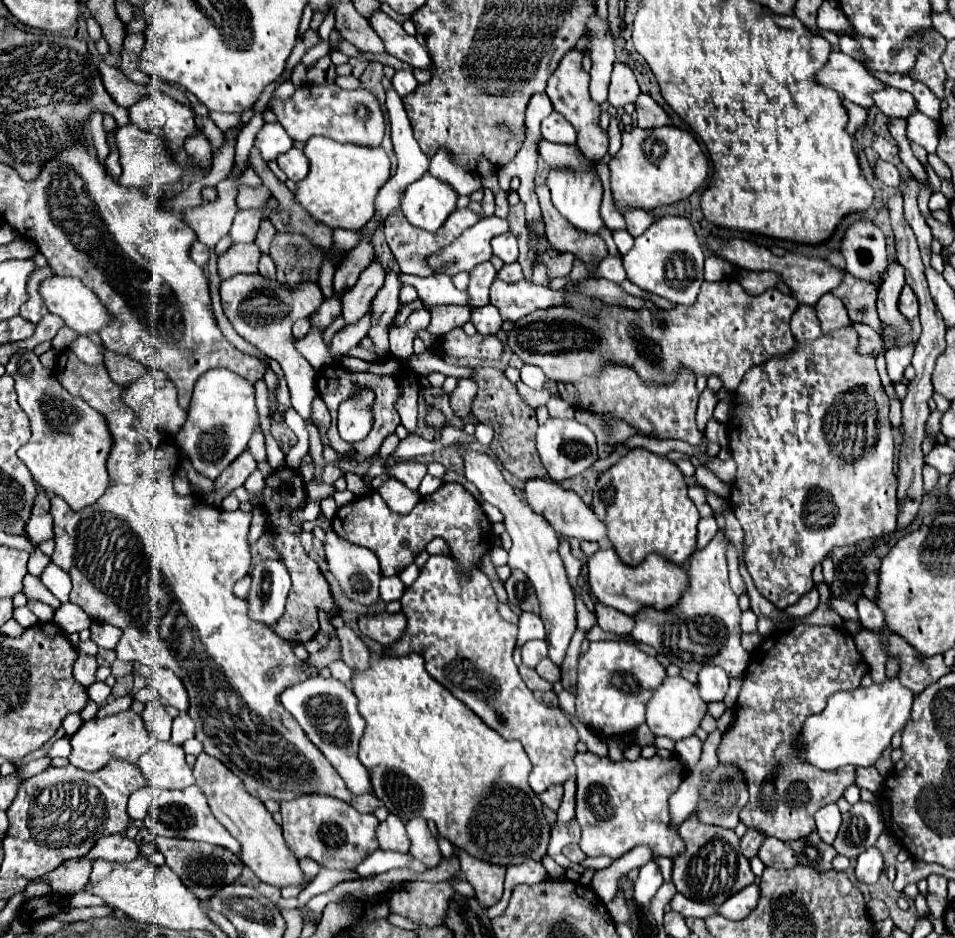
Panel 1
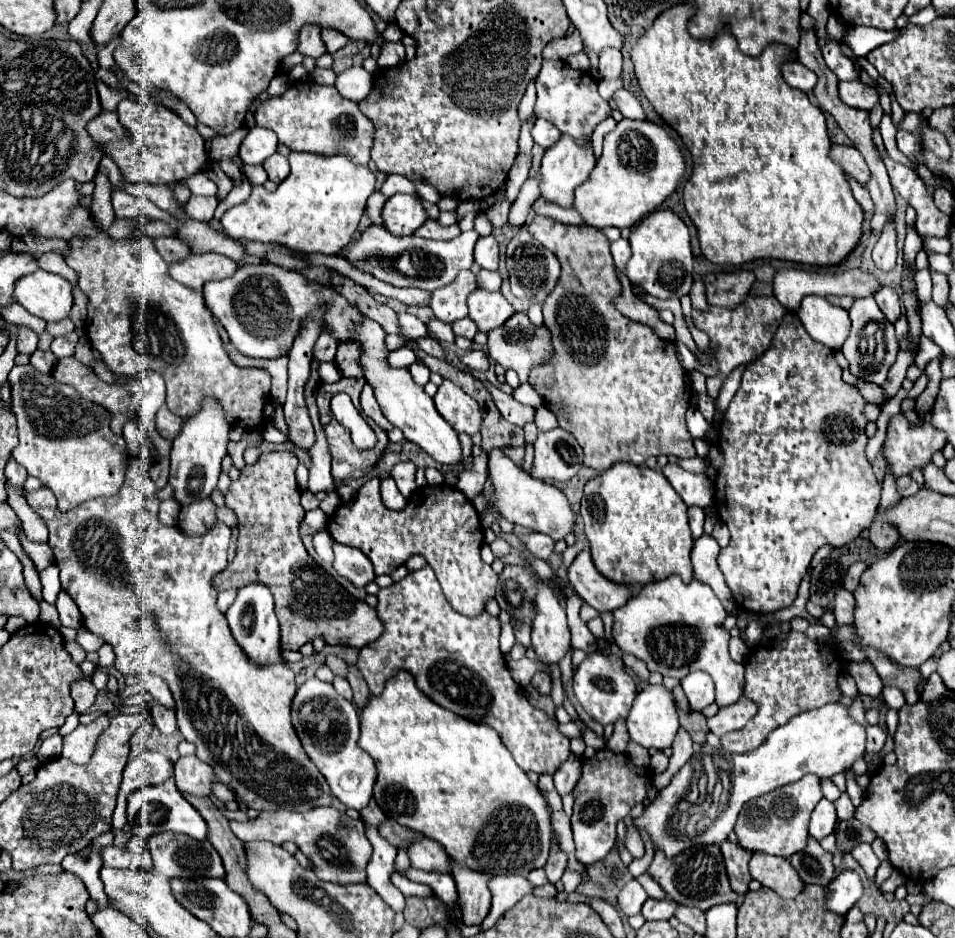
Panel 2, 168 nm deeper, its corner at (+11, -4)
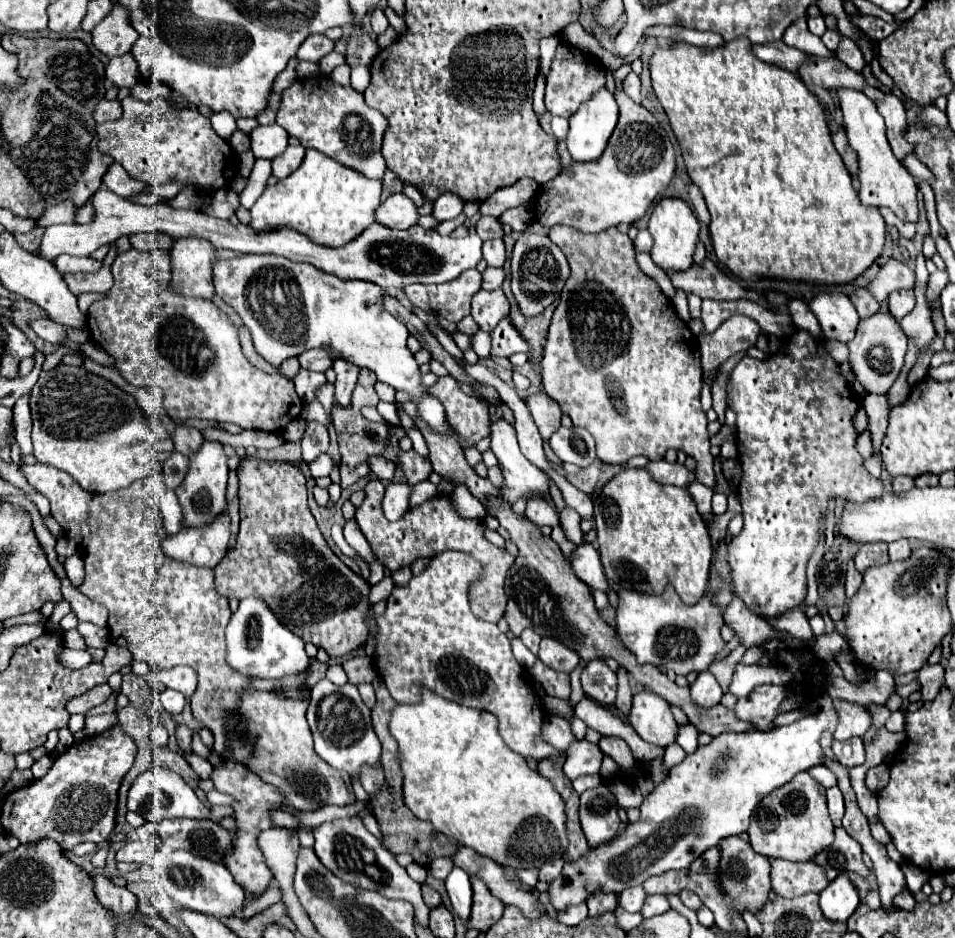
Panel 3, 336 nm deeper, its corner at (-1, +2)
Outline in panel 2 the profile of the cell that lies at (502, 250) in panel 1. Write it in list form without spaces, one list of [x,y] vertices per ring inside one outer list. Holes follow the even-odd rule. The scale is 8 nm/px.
[[[492,235],[480,237],[474,247],[474,261],[488,271],[498,271],[498,243]]]

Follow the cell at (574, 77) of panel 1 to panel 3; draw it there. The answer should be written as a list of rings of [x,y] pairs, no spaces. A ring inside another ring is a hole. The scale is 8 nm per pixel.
[[[560,43],[556,49],[556,57],[552,61],[552,69],[546,77],[546,109],[552,115],[570,119],[576,113],[576,109],[580,109],[580,105],[588,101],[592,95],[596,95],[602,87],[606,87],[606,75],[598,59],[590,53],[582,53],[580,49],[568,43]]]

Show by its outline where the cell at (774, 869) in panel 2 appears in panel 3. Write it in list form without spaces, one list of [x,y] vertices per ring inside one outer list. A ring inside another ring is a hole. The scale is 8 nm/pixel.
[[[772,859],[772,889],[786,897],[798,897],[804,893],[820,893],[830,881],[824,875],[824,869],[814,861],[784,861]]]

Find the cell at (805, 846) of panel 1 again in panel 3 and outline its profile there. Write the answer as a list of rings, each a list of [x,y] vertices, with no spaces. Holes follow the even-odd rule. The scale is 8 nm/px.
[[[838,827],[834,833],[836,833],[834,843],[828,849],[820,851],[812,861],[826,871],[826,877],[830,881],[836,879],[838,875],[850,873],[850,871],[856,871],[866,877],[868,869],[862,863],[860,845],[842,827]]]

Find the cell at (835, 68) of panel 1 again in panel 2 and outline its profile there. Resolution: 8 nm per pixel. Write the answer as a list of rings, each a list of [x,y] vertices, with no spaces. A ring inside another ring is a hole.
[[[792,61],[792,63],[782,63],[782,77],[784,81],[794,87],[800,89],[804,93],[812,91],[816,85],[816,75],[814,71],[810,71],[808,67],[804,67],[800,61]]]

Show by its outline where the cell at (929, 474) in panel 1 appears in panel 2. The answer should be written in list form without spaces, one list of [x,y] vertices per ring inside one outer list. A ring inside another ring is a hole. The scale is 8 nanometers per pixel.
[[[904,475],[904,477],[898,479],[898,493],[900,493],[900,497],[910,497],[910,495],[914,495],[918,489],[920,489],[920,485],[918,485],[916,481],[912,481],[910,475]]]

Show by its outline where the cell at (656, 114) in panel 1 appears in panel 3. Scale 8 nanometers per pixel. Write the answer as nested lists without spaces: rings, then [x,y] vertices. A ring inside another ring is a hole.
[[[628,73],[628,77],[626,77],[624,83],[622,83],[622,89],[624,89],[624,93],[626,93],[634,103],[640,103],[640,101],[642,101],[642,99],[640,99],[640,79],[638,79],[638,75]]]

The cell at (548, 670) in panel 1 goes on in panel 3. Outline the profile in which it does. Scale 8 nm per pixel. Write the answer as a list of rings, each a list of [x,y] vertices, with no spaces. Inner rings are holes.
[[[540,659],[536,665],[530,669],[530,675],[536,683],[540,683],[548,695],[558,697],[558,699],[568,699],[570,697],[570,677],[558,671],[548,669]]]

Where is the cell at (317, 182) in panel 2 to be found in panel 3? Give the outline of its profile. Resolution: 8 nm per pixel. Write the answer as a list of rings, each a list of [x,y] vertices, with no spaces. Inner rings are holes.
[[[306,149],[302,165],[288,179],[264,189],[260,199],[250,209],[250,227],[258,231],[290,227],[304,233],[314,243],[340,247],[374,223],[374,211],[380,205],[380,195],[382,181],[368,179],[316,149]]]

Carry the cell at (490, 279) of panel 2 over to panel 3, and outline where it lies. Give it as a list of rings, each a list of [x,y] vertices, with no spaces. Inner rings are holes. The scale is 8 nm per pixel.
[[[488,267],[488,269],[482,273],[482,277],[484,277],[482,289],[498,289],[498,287],[502,287],[502,283],[504,283],[504,269]]]

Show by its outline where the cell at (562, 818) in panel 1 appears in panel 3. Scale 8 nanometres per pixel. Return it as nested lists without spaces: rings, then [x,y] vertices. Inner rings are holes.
[[[576,741],[566,751],[564,775],[574,781],[582,775],[594,775],[600,771],[602,765],[602,751],[598,745],[588,741]]]

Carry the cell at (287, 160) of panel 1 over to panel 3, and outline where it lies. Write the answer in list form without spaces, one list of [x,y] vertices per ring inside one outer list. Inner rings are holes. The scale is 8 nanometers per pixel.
[[[298,145],[298,147],[288,147],[282,155],[278,155],[276,159],[272,159],[272,173],[278,177],[278,179],[284,179],[288,177],[292,171],[296,171],[296,167],[300,167],[302,159],[304,159],[304,147]]]

